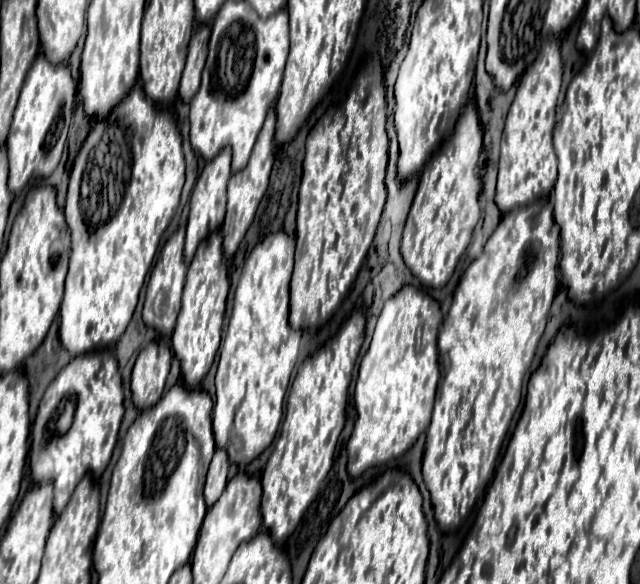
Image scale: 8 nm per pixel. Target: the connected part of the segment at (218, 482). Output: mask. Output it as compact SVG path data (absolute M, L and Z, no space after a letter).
M218 448L212 458L208 478L206 478L206 488L204 488L204 498L206 498L208 508L214 506L214 502L222 496L226 482L228 482L228 454L220 452Z

